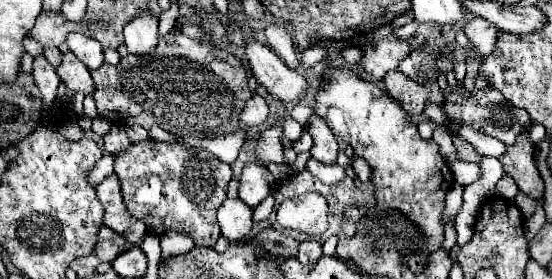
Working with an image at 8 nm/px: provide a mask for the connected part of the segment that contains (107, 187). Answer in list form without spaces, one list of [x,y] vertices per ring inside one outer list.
[[[115,174],[107,176],[101,184],[97,184],[95,188],[97,200],[103,206],[103,224],[109,226],[111,230],[115,230],[117,234],[125,236],[125,240],[129,244],[141,244],[143,236],[147,234],[143,222],[135,220],[127,208],[123,206],[123,196],[119,190],[119,180],[115,178]]]

